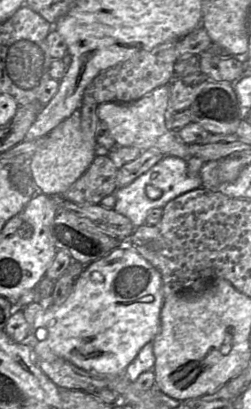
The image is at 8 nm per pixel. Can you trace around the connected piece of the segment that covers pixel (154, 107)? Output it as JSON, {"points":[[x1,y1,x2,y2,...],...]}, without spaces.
{"points":[[164,85,130,103,101,103,98,106,98,116,107,124,117,146,132,146,142,151,156,148,164,155,176,156,187,161,193,157,189,152,189,145,181,139,178,131,167,128,169,96,169,85]]}

